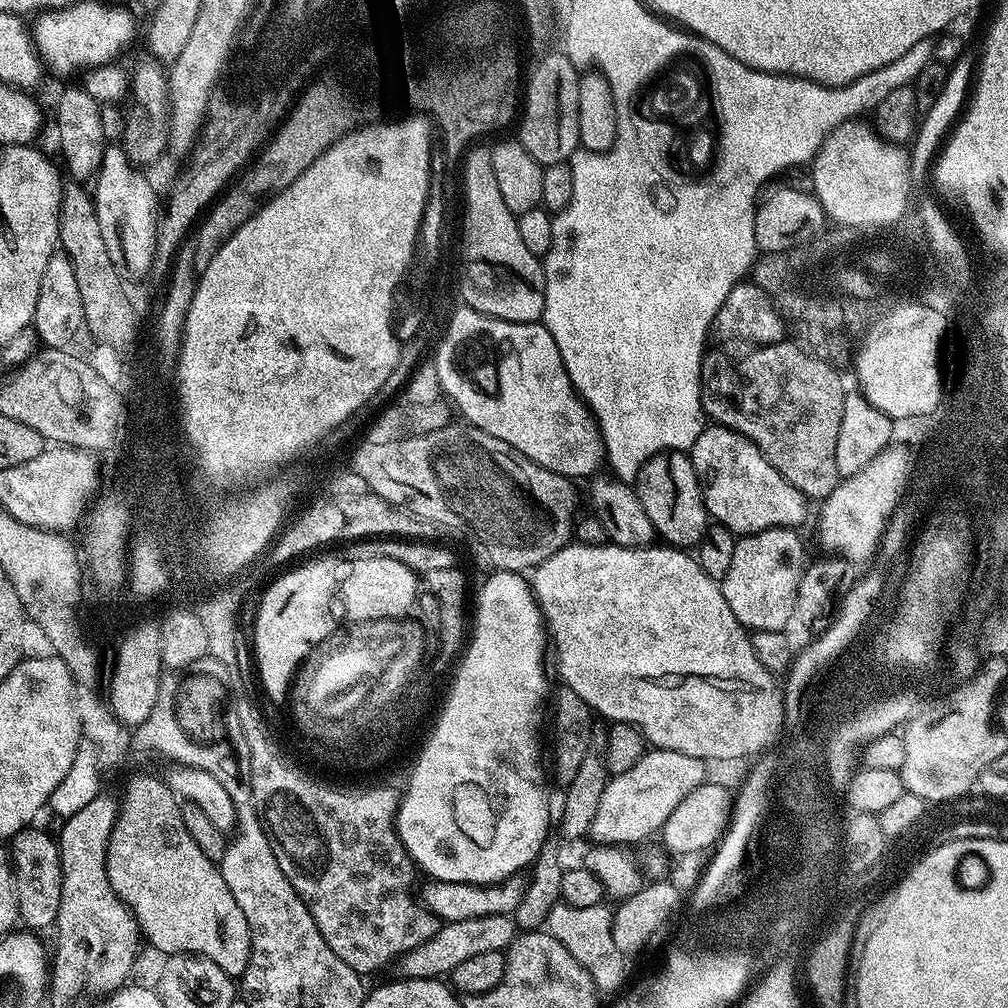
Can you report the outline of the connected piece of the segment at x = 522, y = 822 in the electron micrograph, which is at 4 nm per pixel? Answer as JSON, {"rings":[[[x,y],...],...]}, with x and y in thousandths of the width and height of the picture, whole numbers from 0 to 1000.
{"rings":[[[489,566],[485,570],[484,576],[476,583],[476,592],[472,595],[472,620],[467,624],[470,629],[470,638],[467,642],[468,647],[464,651],[464,655],[460,659],[460,664],[455,666],[455,675],[453,678],[452,688],[447,689],[447,694],[444,698],[444,706],[441,711],[438,712],[437,726],[434,726],[431,730],[426,743],[421,745],[418,751],[412,753],[408,759],[407,766],[409,771],[403,774],[403,785],[400,787],[397,797],[397,805],[393,807],[393,826],[397,828],[397,833],[401,837],[401,842],[404,843],[405,849],[408,850],[410,856],[418,866],[422,865],[422,870],[430,873],[438,873],[438,875],[466,875],[467,877],[497,877],[499,873],[503,873],[504,870],[519,866],[521,862],[525,860],[531,854],[532,850],[537,845],[541,844],[542,837],[540,832],[544,829],[544,816],[549,816],[550,813],[550,802],[544,799],[544,786],[540,783],[540,758],[536,755],[536,721],[540,718],[540,697],[545,697],[546,687],[544,690],[544,671],[540,668],[540,639],[542,643],[542,616],[540,614],[540,608],[537,606],[536,599],[532,596],[532,588],[528,585],[528,580],[517,568],[514,567],[498,567]]]}

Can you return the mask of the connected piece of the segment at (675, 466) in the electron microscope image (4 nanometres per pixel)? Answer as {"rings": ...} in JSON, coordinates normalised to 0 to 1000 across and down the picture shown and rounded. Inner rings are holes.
{"rings":[[[682,447],[654,448],[645,453],[633,466],[629,477],[631,493],[641,506],[641,514],[651,524],[652,533],[660,541],[683,546],[693,541],[702,524],[704,513],[694,489],[694,479]],[[659,535],[659,536],[658,536]]]}

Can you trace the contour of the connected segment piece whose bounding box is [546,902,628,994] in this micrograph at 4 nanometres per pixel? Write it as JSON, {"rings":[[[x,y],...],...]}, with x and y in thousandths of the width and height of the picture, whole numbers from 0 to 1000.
{"rings":[[[559,895],[552,897],[550,903],[546,903],[544,908],[542,923],[550,931],[554,931],[554,935],[558,935],[558,938],[562,938],[562,942],[565,942],[569,950],[573,950],[581,966],[585,966],[592,985],[609,984],[608,986],[611,986],[620,979],[619,971],[623,968],[623,956],[619,953],[622,952],[620,945],[615,944],[613,935],[609,935],[607,926],[609,905],[601,898],[602,896],[596,895],[589,899],[567,901]]]}

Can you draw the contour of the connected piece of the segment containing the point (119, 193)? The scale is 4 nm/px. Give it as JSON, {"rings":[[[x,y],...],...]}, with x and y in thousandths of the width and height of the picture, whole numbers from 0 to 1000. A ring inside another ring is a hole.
{"rings":[[[107,145],[93,176],[93,197],[101,236],[108,240],[119,238],[118,261],[122,269],[135,280],[142,279],[148,273],[153,260],[155,227],[161,210],[161,202],[155,199],[150,181],[139,171],[142,170],[131,161],[122,146]]]}

